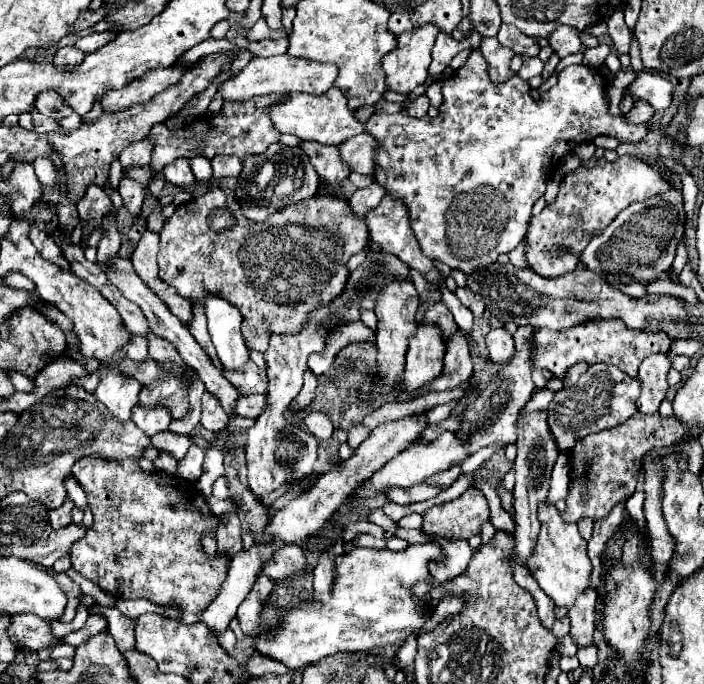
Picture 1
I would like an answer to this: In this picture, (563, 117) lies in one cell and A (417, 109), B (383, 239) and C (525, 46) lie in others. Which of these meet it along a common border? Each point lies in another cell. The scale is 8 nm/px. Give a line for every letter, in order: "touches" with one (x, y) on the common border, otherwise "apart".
A: touches (416, 118)
B: touches (409, 225)
C: apart

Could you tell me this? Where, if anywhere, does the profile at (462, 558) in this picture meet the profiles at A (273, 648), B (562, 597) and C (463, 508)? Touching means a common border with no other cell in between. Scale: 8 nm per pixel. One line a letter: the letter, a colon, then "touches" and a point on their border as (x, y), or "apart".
A: touches (436, 562)
B: apart
C: touches (460, 538)

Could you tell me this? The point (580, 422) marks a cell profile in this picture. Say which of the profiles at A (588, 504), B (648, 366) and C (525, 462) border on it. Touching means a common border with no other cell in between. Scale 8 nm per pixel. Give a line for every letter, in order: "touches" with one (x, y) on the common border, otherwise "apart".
A: touches (601, 430)
B: touches (640, 392)
C: touches (547, 421)

